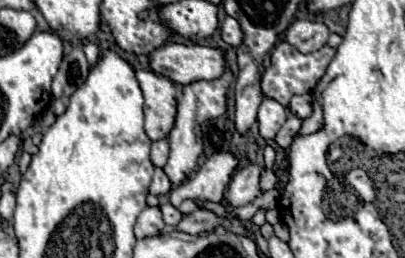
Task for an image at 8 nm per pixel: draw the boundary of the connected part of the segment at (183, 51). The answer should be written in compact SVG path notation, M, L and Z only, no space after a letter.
M168 42L150 54L150 68L178 84L216 80L224 72L224 52L198 44Z

